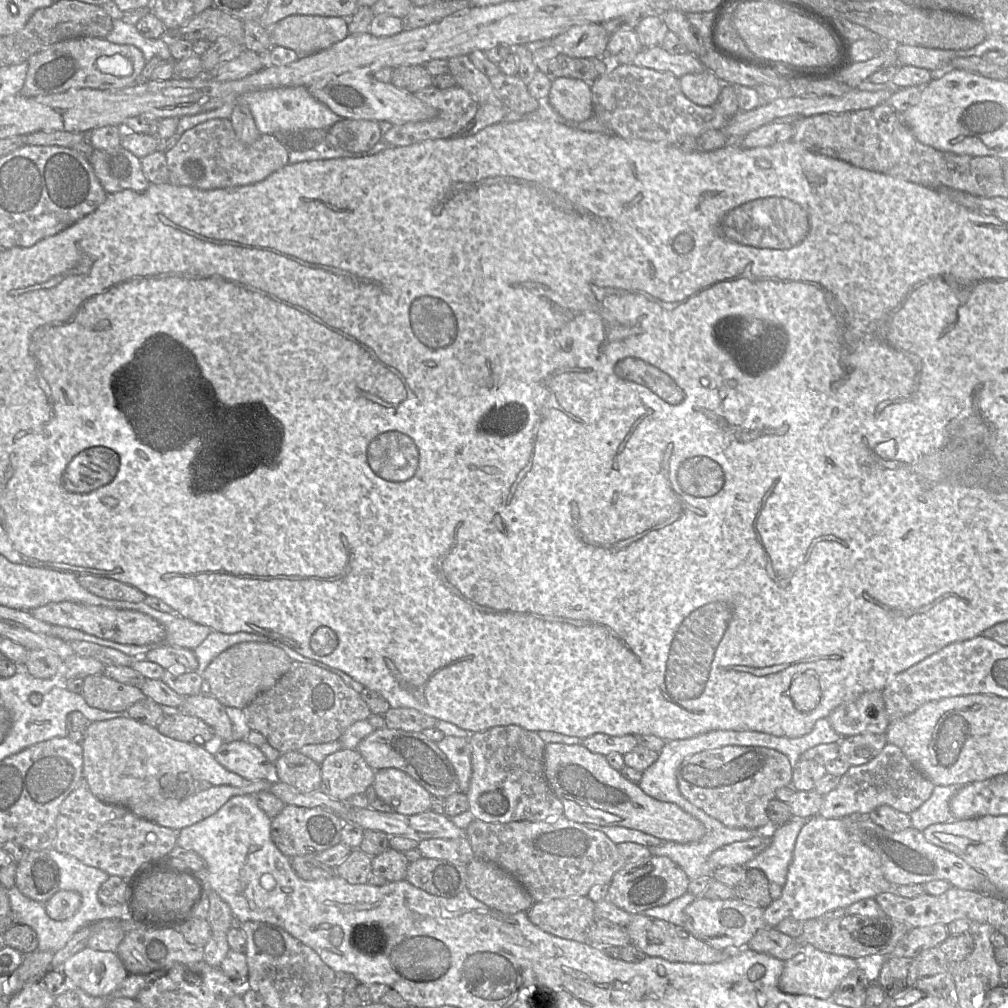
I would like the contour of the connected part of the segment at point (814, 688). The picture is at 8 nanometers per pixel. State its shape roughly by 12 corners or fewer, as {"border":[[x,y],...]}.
{"border":[[814,672],[796,675],[788,692],[800,712],[821,698]]}

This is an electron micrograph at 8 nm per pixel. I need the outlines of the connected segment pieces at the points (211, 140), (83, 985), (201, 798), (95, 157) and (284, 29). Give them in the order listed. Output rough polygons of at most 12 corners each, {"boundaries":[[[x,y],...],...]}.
{"boundaries":[[[229,118],[187,130],[165,156],[170,184],[257,184],[286,167],[287,148],[246,145]],[[89,947],[60,969],[95,997],[129,974],[116,952]],[[129,717],[90,722],[101,802],[174,831],[269,791]],[[122,146],[91,147],[88,158],[107,194],[151,186],[141,160]],[[291,15],[274,45],[306,57],[345,39],[348,19]]]}

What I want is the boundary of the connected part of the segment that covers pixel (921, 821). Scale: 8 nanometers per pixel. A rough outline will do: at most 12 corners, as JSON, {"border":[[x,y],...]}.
{"border":[[935,786],[909,814],[911,827],[952,821],[950,802],[961,786]]}

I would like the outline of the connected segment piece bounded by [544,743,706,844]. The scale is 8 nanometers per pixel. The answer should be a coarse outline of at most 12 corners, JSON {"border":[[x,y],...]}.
{"border":[[548,743],[546,778],[578,823],[663,841],[704,824],[582,744]]}

